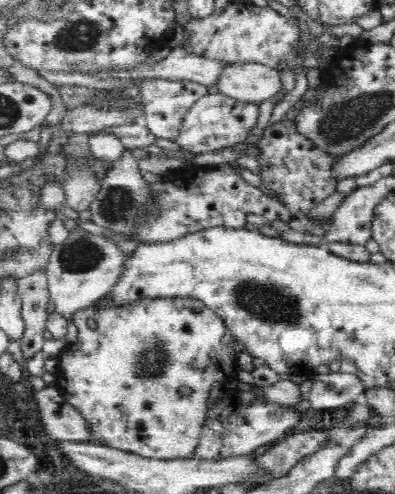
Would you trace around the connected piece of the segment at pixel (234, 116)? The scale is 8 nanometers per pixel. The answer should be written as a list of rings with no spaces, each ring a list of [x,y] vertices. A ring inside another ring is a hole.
[[[222,93],[208,94],[187,110],[179,124],[177,135],[171,141],[182,150],[197,155],[227,146],[234,147],[246,140],[248,133],[254,128],[259,113],[258,107],[256,104],[244,103]]]

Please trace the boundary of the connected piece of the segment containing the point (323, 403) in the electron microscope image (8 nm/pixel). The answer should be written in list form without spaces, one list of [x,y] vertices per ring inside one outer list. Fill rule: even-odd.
[[[315,372],[315,375],[310,378],[312,389],[309,402],[313,409],[325,410],[344,406],[349,402],[354,403],[356,396],[365,394],[366,388],[357,373]]]

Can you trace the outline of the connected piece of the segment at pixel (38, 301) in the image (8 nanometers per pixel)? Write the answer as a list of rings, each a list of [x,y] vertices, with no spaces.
[[[47,267],[36,269],[16,283],[16,292],[22,299],[22,318],[25,322],[25,332],[19,340],[23,359],[30,360],[42,351],[44,332],[50,304],[47,283]]]

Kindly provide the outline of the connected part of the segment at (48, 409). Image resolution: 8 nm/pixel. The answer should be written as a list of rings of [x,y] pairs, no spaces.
[[[56,383],[48,384],[42,390],[32,388],[31,396],[33,396],[35,404],[37,421],[44,428],[44,433],[50,436],[50,440],[78,440],[79,442],[96,444],[92,441],[85,420],[79,416],[79,412],[73,406],[70,406],[69,402],[65,401]]]

